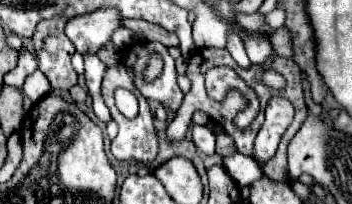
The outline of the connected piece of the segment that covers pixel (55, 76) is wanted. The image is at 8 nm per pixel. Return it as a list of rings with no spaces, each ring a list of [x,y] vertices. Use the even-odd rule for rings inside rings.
[[[59,16],[57,20],[47,20],[47,22],[41,22],[33,34],[33,44],[35,44],[35,50],[37,50],[37,60],[39,60],[39,70],[49,78],[51,82],[51,88],[61,88],[61,90],[69,90],[77,84],[77,74],[71,66],[71,56],[75,54],[75,48],[71,44],[71,40],[65,36],[63,28],[65,28],[65,22],[67,18]]]

